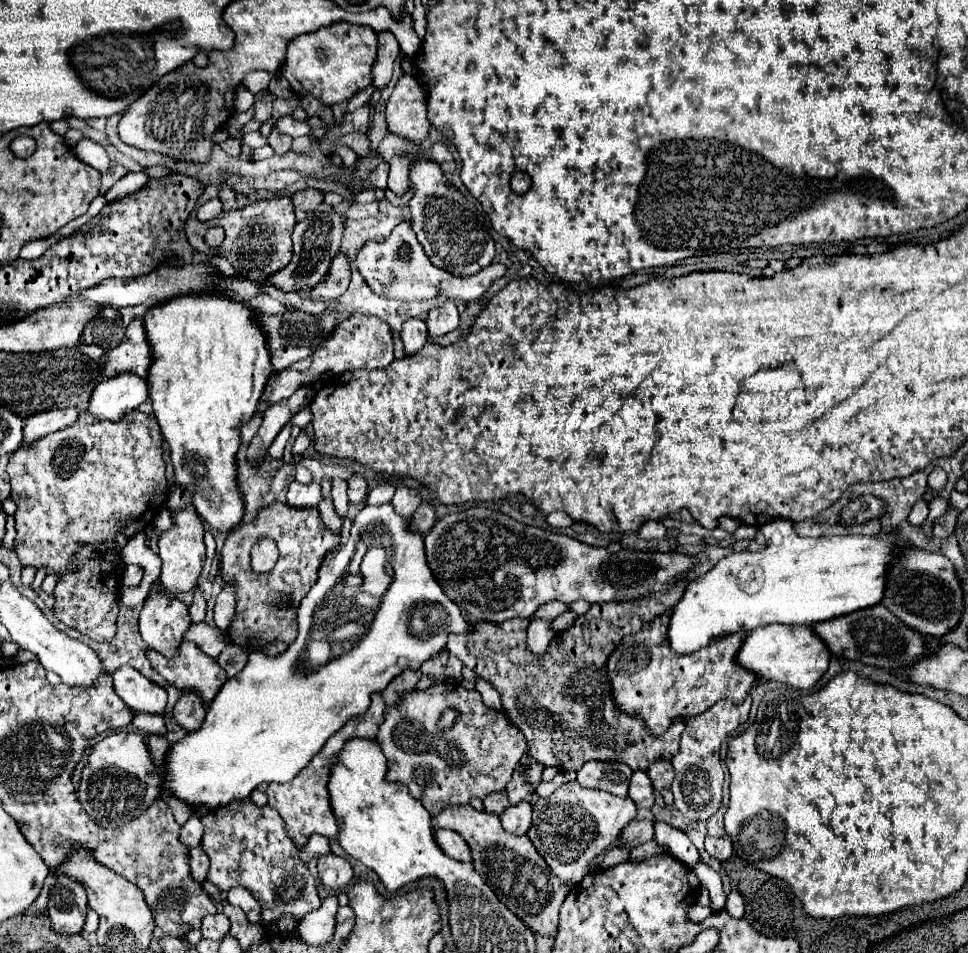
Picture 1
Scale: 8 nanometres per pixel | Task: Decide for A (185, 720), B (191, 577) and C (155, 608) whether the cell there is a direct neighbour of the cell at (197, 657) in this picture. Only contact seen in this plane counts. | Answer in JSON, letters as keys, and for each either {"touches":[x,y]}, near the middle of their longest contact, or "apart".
{"A":{"touches":[197,694]},"B":"apart","C":{"touches":[163,654]}}

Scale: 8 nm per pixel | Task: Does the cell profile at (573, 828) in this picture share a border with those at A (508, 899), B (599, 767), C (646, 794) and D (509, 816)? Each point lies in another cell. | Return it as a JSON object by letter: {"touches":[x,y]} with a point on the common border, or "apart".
{"A":{"touches":[543,859]},"B":{"touches":[601,790]},"C":{"touches":[633,801]},"D":{"touches":[531,820]}}

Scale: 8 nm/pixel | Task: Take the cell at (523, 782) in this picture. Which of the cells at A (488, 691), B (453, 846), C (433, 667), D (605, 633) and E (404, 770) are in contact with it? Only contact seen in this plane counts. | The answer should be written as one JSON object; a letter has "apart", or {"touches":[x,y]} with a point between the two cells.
{"A":"apart","B":"apart","C":"apart","D":{"touches":[536,760]},"E":{"touches":[514,768]}}

